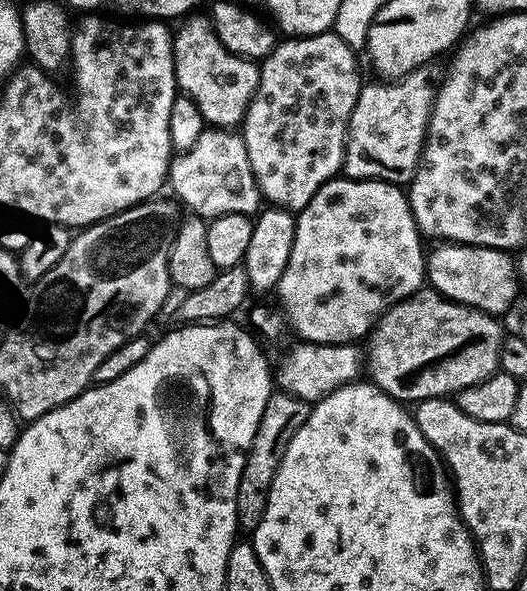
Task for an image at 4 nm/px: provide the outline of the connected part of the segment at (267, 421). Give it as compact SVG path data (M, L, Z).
M278 391L268 399L268 407L264 407L264 419L260 419L256 439L252 439L250 453L246 456L244 475L240 479L238 524L243 534L253 535L260 527L270 506L270 492L280 471L280 463L284 463L284 455L288 455L288 447L292 439L296 439L300 427L308 423L311 408L311 402L294 397L291 393Z

